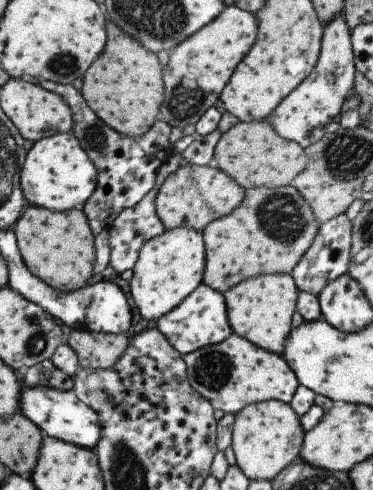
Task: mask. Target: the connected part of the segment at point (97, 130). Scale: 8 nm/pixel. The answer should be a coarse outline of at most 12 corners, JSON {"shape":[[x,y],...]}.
{"shape":[[72,84],[63,98],[70,133],[96,170],[83,203],[92,233],[138,203],[168,161],[170,126],[138,137],[103,123]]}

